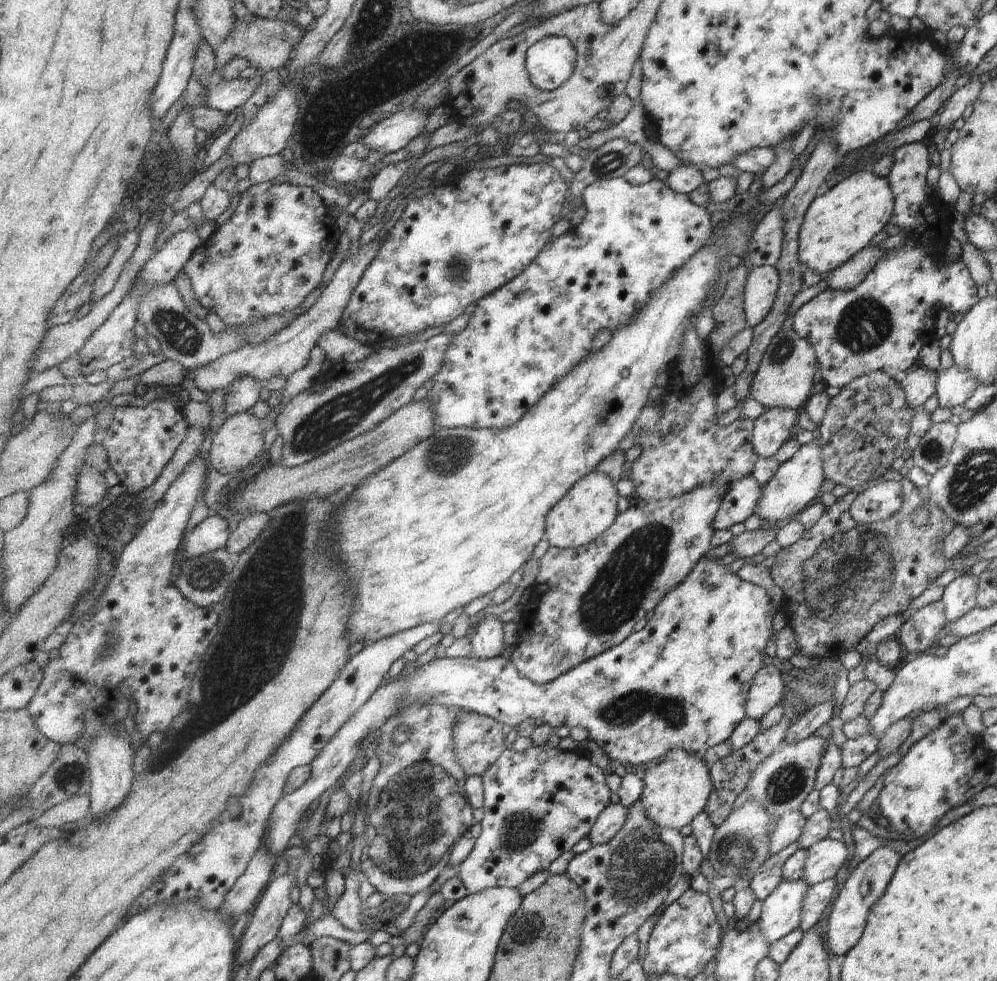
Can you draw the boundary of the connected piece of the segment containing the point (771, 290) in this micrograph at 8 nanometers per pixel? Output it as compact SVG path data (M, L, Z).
M773 265L751 267L743 290L743 314L749 327L762 322L771 310L779 279Z

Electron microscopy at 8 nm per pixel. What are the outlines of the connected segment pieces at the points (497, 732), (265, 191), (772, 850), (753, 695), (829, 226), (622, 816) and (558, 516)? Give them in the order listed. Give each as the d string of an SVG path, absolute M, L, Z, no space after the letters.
M466 711L455 728L455 756L468 777L483 776L506 751L501 722Z
M270 181L254 184L240 196L240 201L232 216L223 224L215 227L211 236L193 252L191 260L182 269L184 274L189 276L199 302L203 304L209 313L217 315L225 326L255 326L257 322L261 322L261 320L265 320L269 316L283 316L299 308L300 304L303 304L304 298L307 298L323 282L323 274L325 274L325 270L327 270L327 266L329 266L329 262L333 258L341 235L337 221L331 218L327 206L321 196L309 186L300 186L296 183L275 184L275 182Z
M798 810L786 812L776 819L770 835L769 856L779 852L799 838L805 819Z
M771 664L763 665L758 670L750 686L749 698L746 699L746 718L758 722L769 710L781 706L789 698L783 694L785 683L781 681L779 673Z
M870 168L859 169L845 176L821 196L816 196L804 212L798 230L799 264L821 276L835 270L862 248L888 222L893 197L886 178L877 176Z
M622 802L610 804L605 811L599 815L598 822L595 823L593 830L588 838L594 845L604 845L611 842L619 831L627 824L629 820L630 808L627 808Z
M593 471L581 478L555 508L547 514L546 539L549 544L563 550L579 548L595 542L603 532L607 532L615 524L620 514L619 492L616 482L613 482L607 474Z

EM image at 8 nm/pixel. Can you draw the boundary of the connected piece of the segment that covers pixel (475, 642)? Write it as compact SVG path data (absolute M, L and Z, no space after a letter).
M487 615L479 622L470 636L471 646L473 646L471 657L479 660L501 657L503 644L505 644L503 624L497 616L493 615Z

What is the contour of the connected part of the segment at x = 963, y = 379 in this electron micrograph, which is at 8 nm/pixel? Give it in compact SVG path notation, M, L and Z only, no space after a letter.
M951 365L937 375L935 385L935 397L937 408L947 408L952 410L955 406L963 405L974 391L977 380L969 374L969 370L959 372L955 366Z

